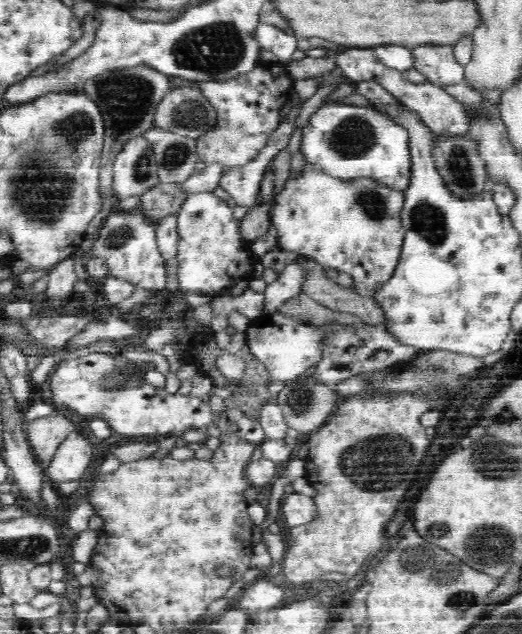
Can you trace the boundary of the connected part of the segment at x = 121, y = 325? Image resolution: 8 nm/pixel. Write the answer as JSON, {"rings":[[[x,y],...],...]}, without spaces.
{"rings":[[[120,314],[111,317],[107,323],[96,323],[91,320],[87,325],[87,329],[77,335],[69,345],[67,351],[74,351],[88,346],[90,343],[100,340],[120,340],[127,339],[133,335],[141,335],[141,333],[155,333],[157,327],[147,327],[147,325],[132,326],[129,322],[120,318]]]}

